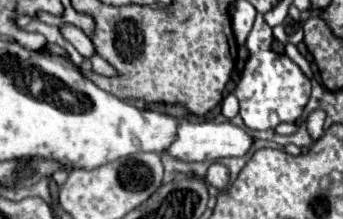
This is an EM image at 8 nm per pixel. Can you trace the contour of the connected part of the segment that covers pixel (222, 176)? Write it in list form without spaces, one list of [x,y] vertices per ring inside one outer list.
[[[216,162],[216,164],[210,164],[206,180],[208,180],[210,186],[218,188],[220,192],[226,192],[228,186],[230,186],[230,172],[228,172],[226,166],[222,166],[222,164]]]

